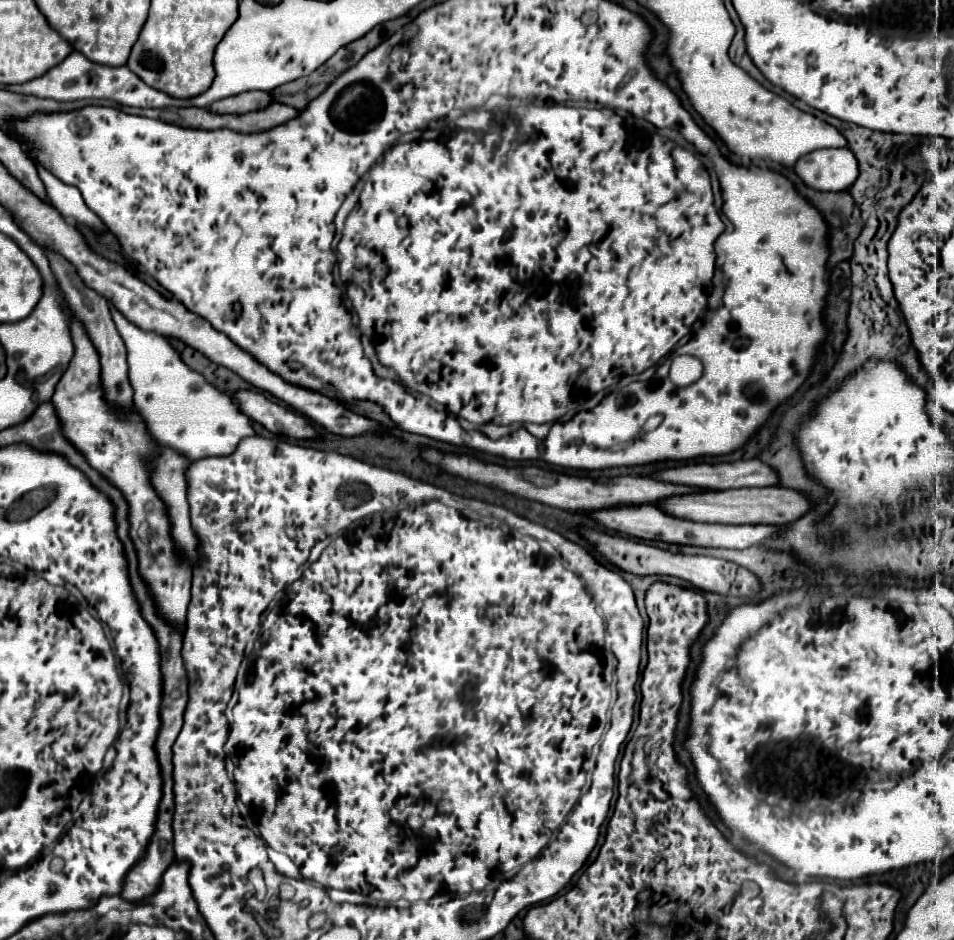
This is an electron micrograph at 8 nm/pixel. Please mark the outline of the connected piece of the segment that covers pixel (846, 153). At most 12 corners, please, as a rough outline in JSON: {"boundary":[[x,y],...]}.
{"boundary":[[850,148],[802,156],[796,174],[822,192],[848,190],[858,178]]}

